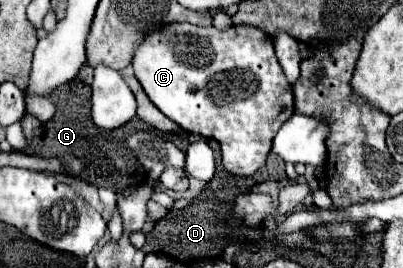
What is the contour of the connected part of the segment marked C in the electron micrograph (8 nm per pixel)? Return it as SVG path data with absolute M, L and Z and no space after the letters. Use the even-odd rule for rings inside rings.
M169 23L145 35L131 65L161 113L187 133L219 141L223 167L233 175L247 177L265 165L273 137L295 111L293 87L275 57L271 37L259 27L233 25L219 31Z

